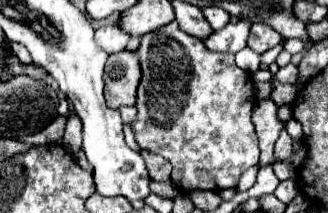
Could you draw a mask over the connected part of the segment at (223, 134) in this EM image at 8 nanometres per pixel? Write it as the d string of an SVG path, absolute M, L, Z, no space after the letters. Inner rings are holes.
M177 20L145 34L141 38L137 56L143 70L135 104L139 114L131 124L137 144L143 150L159 154L171 162L171 180L181 192L235 188L239 176L259 162L257 134L251 124L251 110L255 100L251 100L253 82L249 74L235 64L233 54L211 52L199 38L181 32Z

